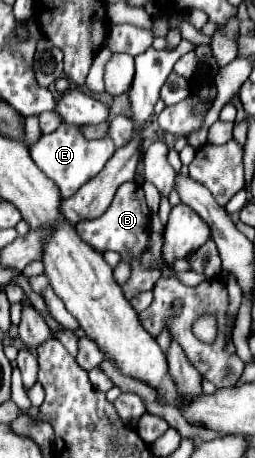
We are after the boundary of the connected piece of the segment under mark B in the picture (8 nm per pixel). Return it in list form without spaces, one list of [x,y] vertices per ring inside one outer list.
[[[133,181],[131,183],[123,183],[115,197],[113,203],[109,205],[109,209],[93,219],[93,221],[81,221],[81,225],[77,225],[77,235],[81,235],[81,239],[85,243],[89,243],[95,251],[117,251],[121,255],[121,259],[131,267],[131,277],[127,281],[127,291],[123,291],[123,295],[127,299],[153,289],[155,281],[161,277],[161,271],[157,271],[155,267],[147,267],[141,263],[143,253],[149,249],[151,245],[151,231],[149,231],[149,207],[145,203],[145,195],[143,189],[137,187]]]

